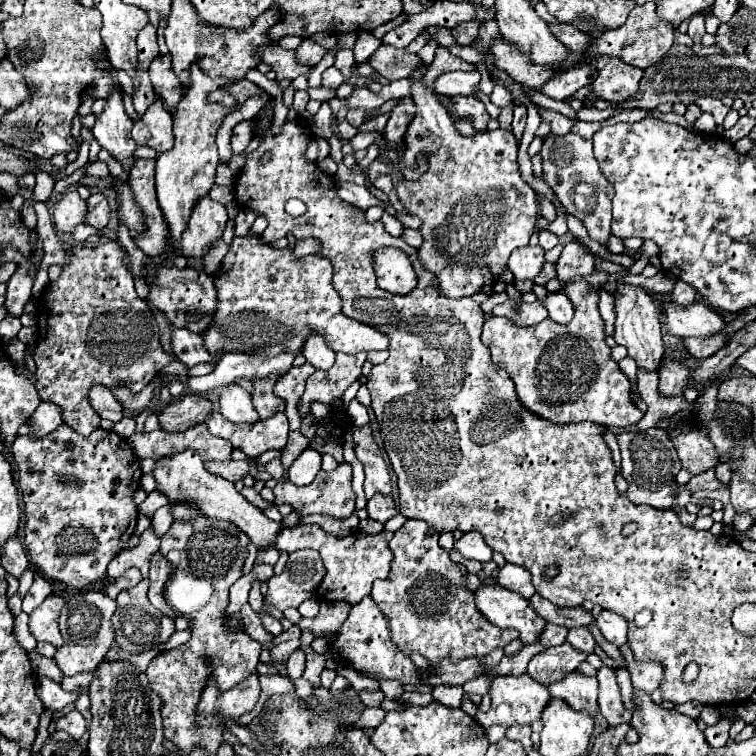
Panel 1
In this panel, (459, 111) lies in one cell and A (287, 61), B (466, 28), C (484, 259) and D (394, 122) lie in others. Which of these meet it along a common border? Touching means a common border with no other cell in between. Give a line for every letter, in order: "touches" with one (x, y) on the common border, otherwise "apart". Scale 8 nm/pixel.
A: apart
B: apart
C: touches (449, 115)
D: apart

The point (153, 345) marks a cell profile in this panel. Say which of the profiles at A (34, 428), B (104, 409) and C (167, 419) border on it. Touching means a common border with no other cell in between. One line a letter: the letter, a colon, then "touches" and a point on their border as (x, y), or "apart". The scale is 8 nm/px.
A: touches (56, 405)
B: touches (90, 401)
C: apart

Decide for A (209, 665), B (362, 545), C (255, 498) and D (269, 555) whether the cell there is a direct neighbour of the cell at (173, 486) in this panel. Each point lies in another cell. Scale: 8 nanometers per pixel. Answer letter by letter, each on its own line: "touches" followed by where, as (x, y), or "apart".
A: touches (231, 522)
B: touches (276, 537)
C: touches (249, 502)
D: touches (267, 547)

